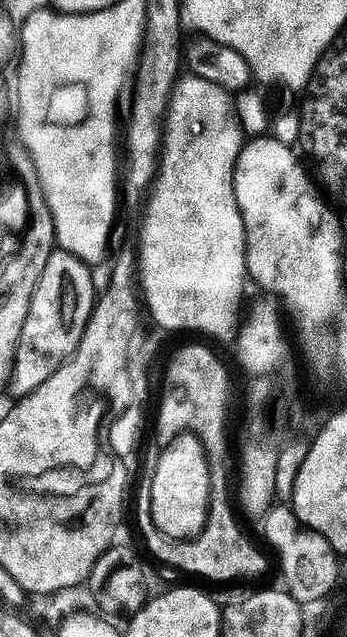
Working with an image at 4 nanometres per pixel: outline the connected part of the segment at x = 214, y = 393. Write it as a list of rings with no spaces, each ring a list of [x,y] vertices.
[[[185,345],[173,353],[165,369],[165,386],[161,389],[161,406],[157,409],[157,433],[162,446],[171,443],[180,433],[193,433],[203,443],[209,457],[209,514],[198,537],[176,542],[165,557],[177,569],[206,577],[209,581],[233,581],[236,577],[257,577],[265,569],[265,557],[253,546],[253,541],[241,530],[237,522],[235,497],[229,494],[229,373],[225,365],[205,345]]]

